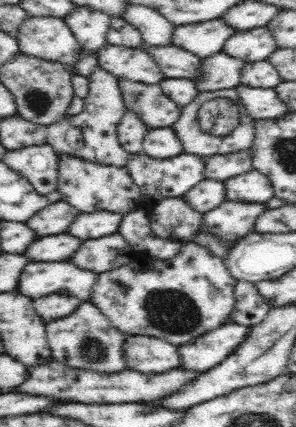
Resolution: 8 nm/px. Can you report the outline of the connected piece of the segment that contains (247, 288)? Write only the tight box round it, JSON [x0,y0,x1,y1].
[228,281,271,327]

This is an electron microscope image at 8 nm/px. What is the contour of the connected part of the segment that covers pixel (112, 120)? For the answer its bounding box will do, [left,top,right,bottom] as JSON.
[47,66,131,167]

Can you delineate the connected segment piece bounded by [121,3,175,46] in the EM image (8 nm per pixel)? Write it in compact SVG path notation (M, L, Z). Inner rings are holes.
M127 3L121 17L136 27L143 40L152 46L170 44L175 25L164 18L156 9L134 3Z

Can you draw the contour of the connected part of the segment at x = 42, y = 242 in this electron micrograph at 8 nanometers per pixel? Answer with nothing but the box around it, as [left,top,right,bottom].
[24,234,81,262]

